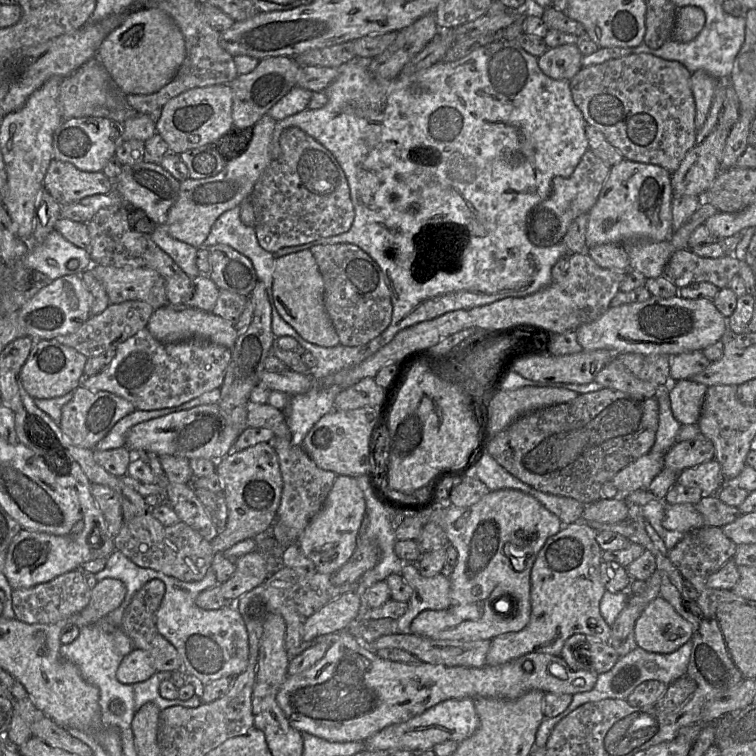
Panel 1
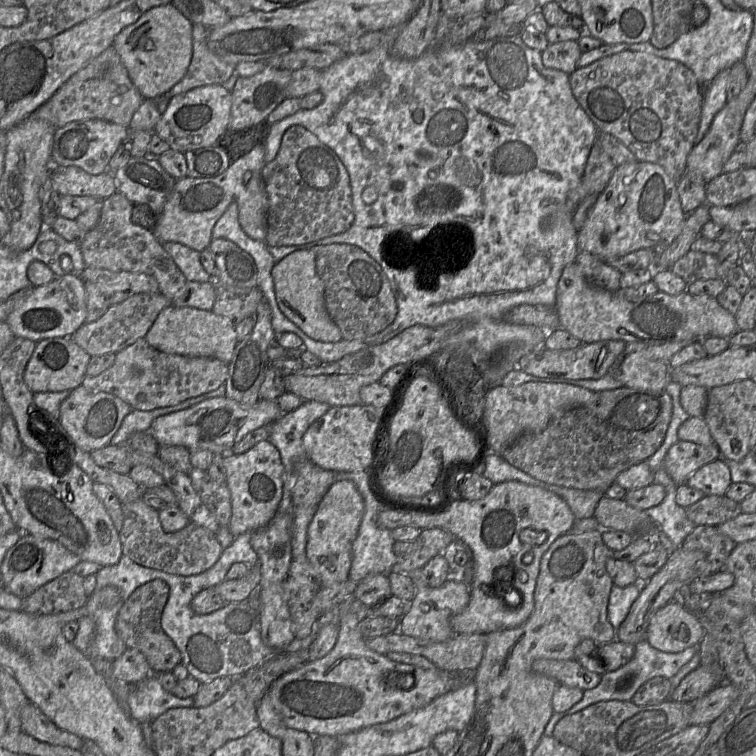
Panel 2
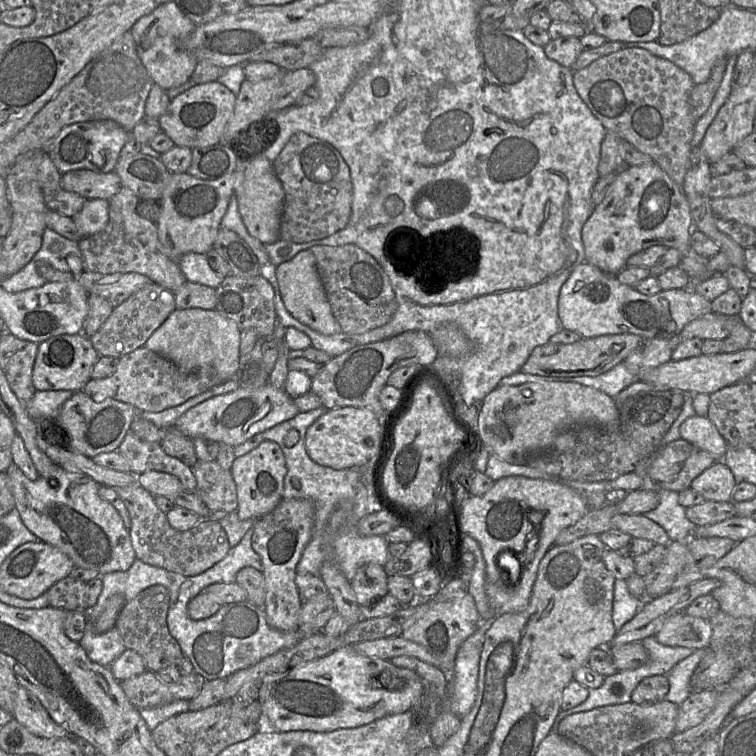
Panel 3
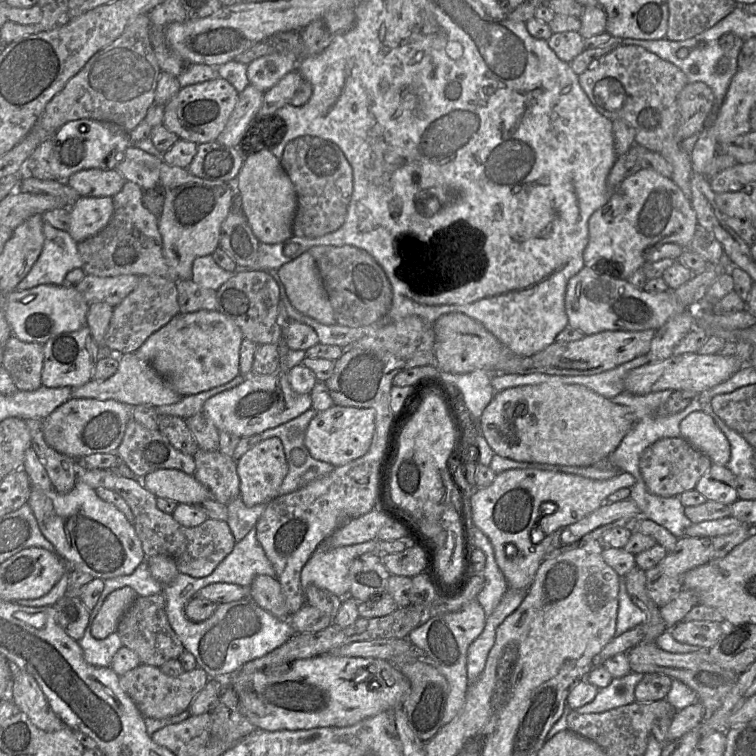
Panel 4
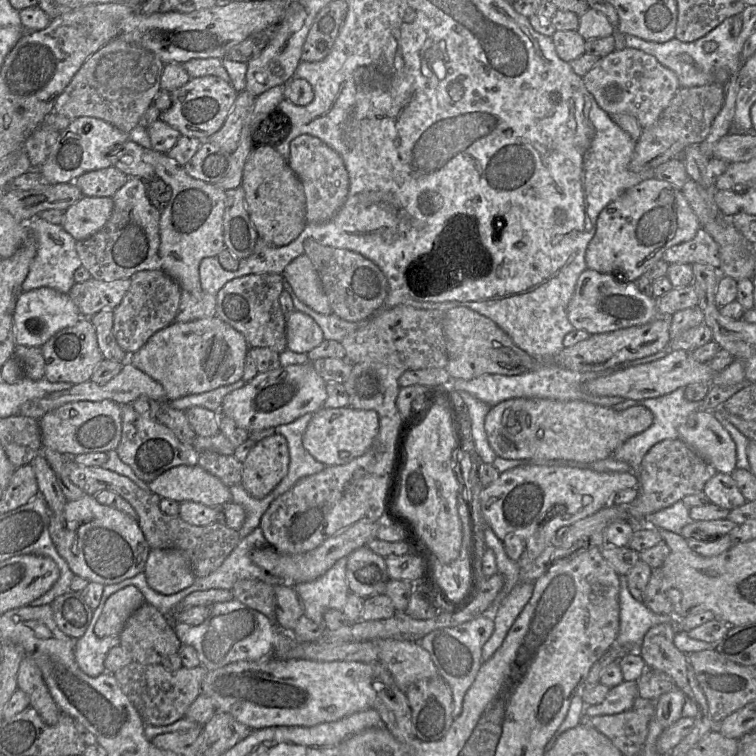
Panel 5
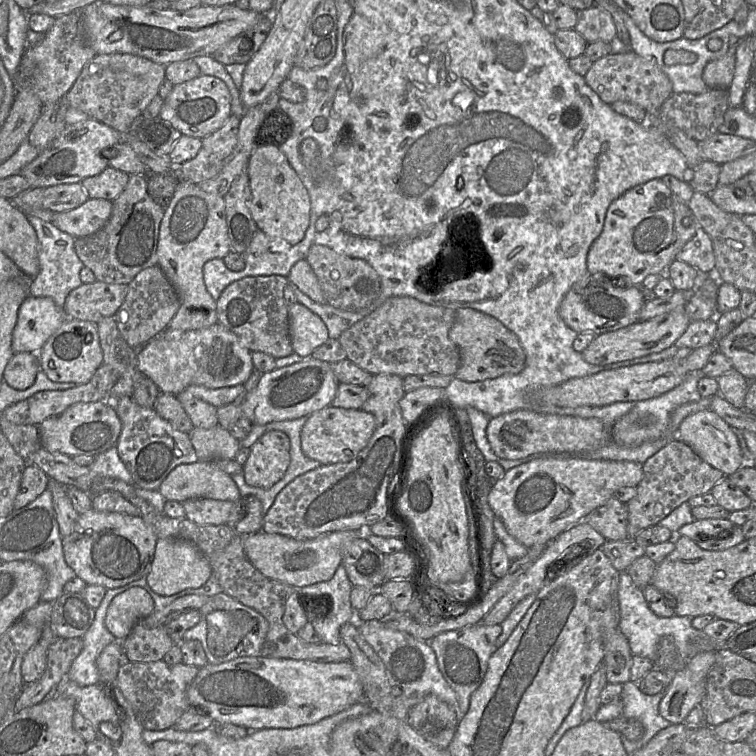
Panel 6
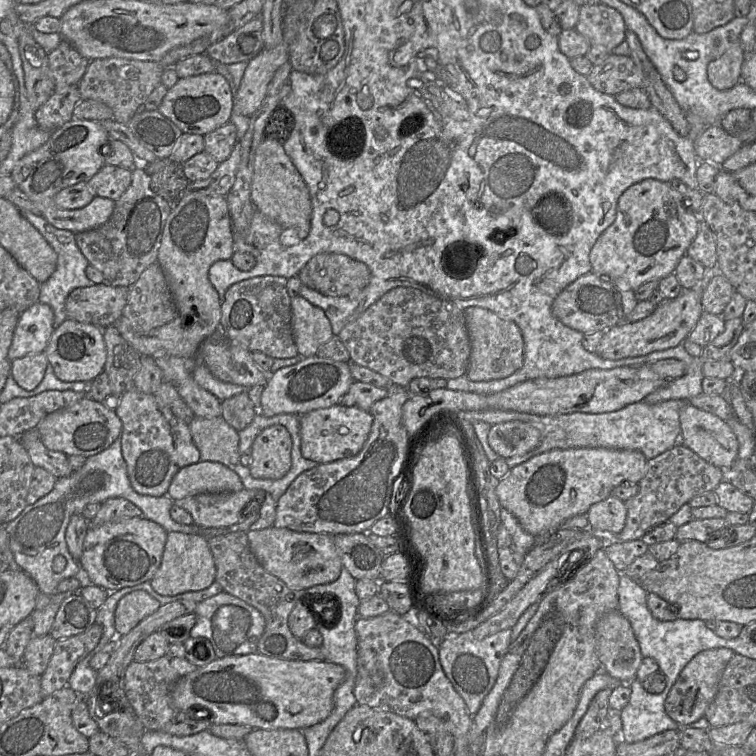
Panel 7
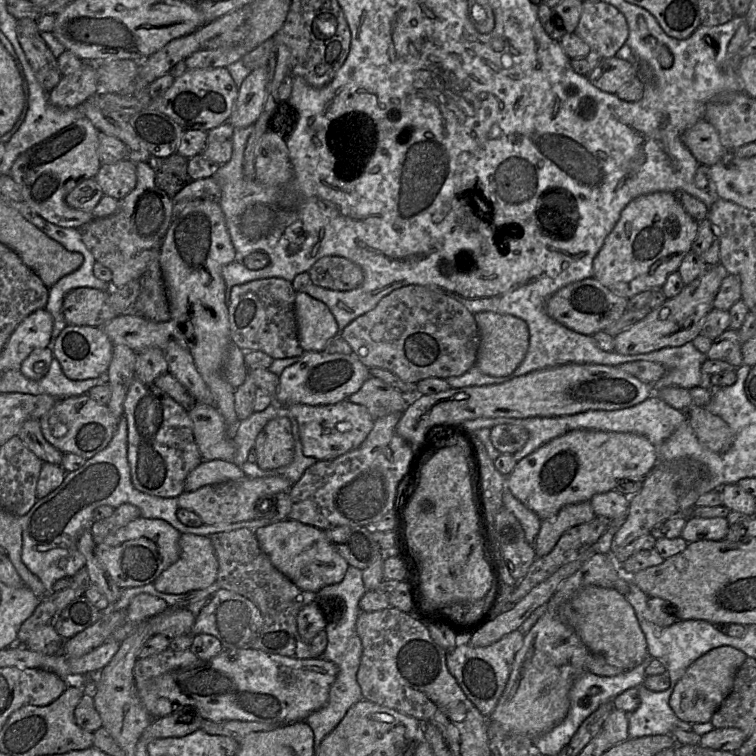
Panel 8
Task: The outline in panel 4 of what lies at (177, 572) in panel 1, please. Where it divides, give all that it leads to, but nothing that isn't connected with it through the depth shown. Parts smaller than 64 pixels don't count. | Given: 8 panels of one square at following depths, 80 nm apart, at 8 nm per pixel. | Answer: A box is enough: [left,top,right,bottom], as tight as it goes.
[78,463,236,578]

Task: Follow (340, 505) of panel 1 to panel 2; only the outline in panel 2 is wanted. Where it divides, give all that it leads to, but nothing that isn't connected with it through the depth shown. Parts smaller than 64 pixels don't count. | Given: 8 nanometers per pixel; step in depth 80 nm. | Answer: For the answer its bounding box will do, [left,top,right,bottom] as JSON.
[306,480,364,587]

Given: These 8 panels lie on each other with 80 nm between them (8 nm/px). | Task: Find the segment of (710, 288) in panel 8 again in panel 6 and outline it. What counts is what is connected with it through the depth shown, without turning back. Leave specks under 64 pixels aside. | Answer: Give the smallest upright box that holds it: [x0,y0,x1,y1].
[581,306,690,366]

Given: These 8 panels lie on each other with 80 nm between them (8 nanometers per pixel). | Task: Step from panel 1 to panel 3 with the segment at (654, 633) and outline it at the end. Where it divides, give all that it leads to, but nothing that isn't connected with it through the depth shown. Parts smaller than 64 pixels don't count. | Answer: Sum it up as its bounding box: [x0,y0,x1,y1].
[655,612,711,650]

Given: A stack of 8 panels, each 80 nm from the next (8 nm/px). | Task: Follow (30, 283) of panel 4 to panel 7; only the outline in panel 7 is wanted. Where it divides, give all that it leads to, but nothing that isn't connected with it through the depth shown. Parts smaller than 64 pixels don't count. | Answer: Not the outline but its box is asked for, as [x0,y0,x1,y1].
[20,210,94,329]

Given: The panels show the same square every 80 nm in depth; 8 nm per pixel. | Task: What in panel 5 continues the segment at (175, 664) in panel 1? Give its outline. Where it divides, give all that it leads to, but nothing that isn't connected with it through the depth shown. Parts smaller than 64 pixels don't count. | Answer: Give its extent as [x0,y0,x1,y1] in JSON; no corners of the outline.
[119,602,182,664]

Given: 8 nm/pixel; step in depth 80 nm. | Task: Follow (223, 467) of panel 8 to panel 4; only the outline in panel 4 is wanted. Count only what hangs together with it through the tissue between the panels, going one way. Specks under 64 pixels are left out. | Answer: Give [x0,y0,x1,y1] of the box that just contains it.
[141,469,211,505]

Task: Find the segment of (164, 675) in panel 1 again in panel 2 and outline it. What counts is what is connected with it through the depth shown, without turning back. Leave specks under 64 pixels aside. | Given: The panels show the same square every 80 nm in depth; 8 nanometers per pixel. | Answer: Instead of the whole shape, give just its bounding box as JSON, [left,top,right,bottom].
[128,673,193,724]

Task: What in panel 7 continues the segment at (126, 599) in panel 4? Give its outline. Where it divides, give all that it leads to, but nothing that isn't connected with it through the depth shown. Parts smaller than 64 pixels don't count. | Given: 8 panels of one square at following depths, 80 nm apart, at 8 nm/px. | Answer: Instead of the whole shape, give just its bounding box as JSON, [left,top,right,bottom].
[115,590,161,636]

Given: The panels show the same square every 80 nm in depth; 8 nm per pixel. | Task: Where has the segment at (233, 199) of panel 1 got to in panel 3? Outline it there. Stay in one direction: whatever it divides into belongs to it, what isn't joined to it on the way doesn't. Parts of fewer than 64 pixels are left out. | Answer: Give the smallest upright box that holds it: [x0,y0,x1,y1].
[156,172,235,261]

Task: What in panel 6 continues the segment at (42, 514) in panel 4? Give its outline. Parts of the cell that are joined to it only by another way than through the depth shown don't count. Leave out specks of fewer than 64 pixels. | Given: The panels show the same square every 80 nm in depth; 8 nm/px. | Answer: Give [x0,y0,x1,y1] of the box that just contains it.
[62,508,158,588]

